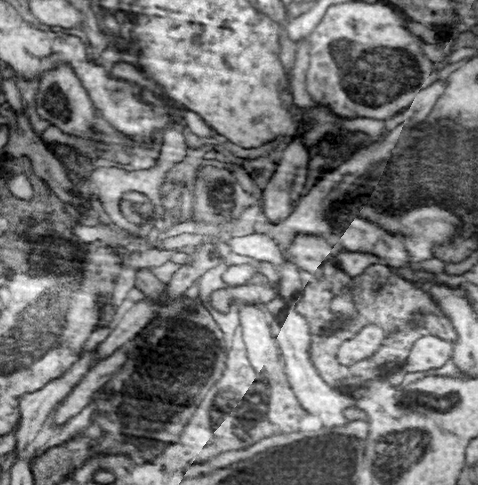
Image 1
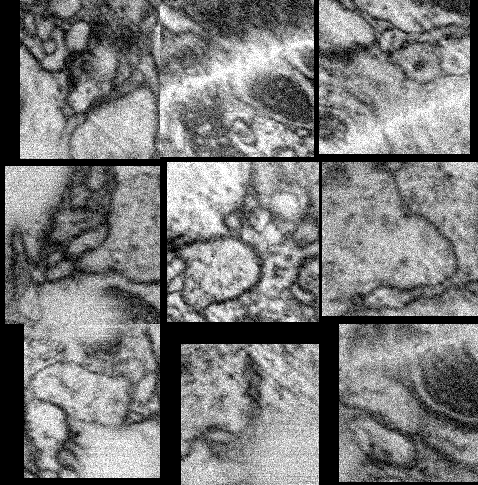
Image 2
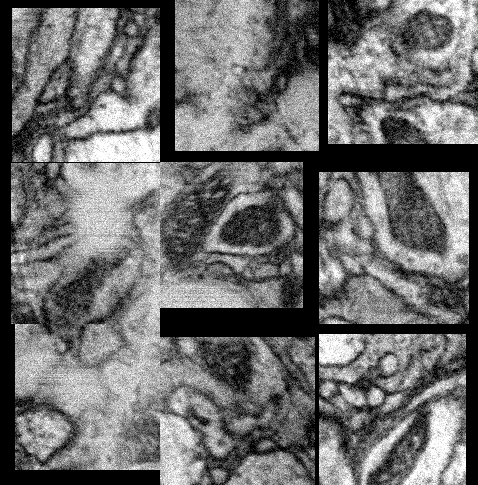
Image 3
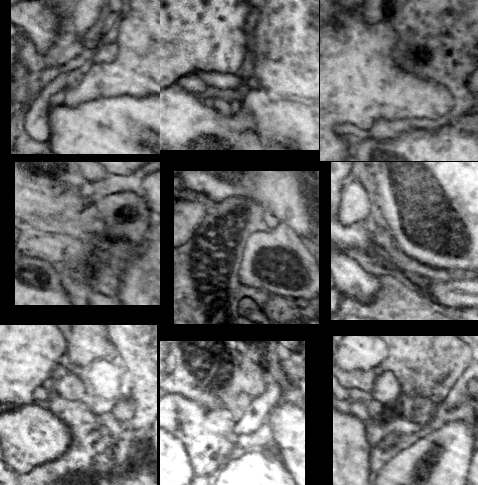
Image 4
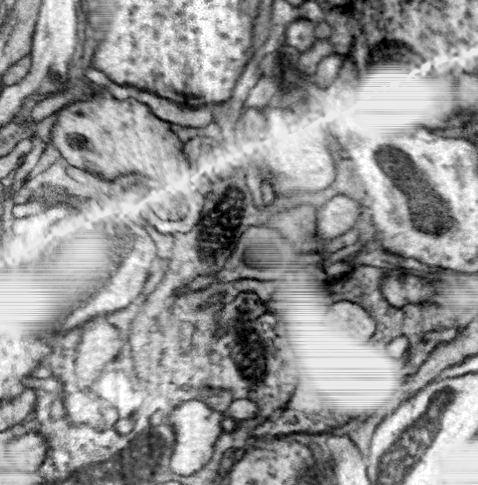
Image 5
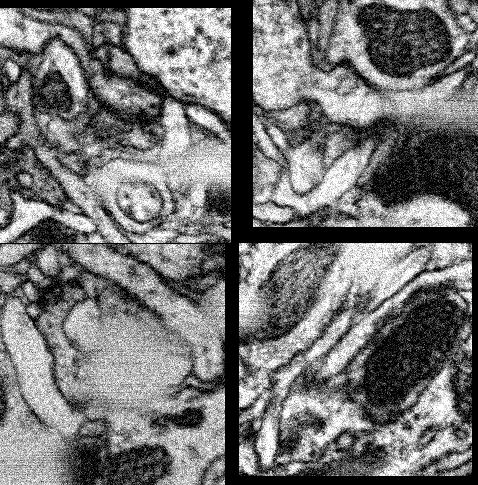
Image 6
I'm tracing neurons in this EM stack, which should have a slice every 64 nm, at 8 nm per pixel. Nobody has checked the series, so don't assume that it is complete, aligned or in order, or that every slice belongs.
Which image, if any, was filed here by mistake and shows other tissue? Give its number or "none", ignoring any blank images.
none

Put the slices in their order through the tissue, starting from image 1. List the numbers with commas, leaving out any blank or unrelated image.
1, 6, 5, 3, 4, 2

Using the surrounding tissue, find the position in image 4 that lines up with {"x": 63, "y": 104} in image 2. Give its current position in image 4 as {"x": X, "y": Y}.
{"x": 370, "y": 446}

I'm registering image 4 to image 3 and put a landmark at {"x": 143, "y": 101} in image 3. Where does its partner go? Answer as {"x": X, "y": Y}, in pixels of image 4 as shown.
{"x": 130, "y": 70}

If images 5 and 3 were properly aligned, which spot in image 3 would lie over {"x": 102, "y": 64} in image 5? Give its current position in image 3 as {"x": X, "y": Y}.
{"x": 139, "y": 83}

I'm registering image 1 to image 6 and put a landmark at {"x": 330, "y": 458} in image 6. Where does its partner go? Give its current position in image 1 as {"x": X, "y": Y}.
{"x": 89, "y": 484}

